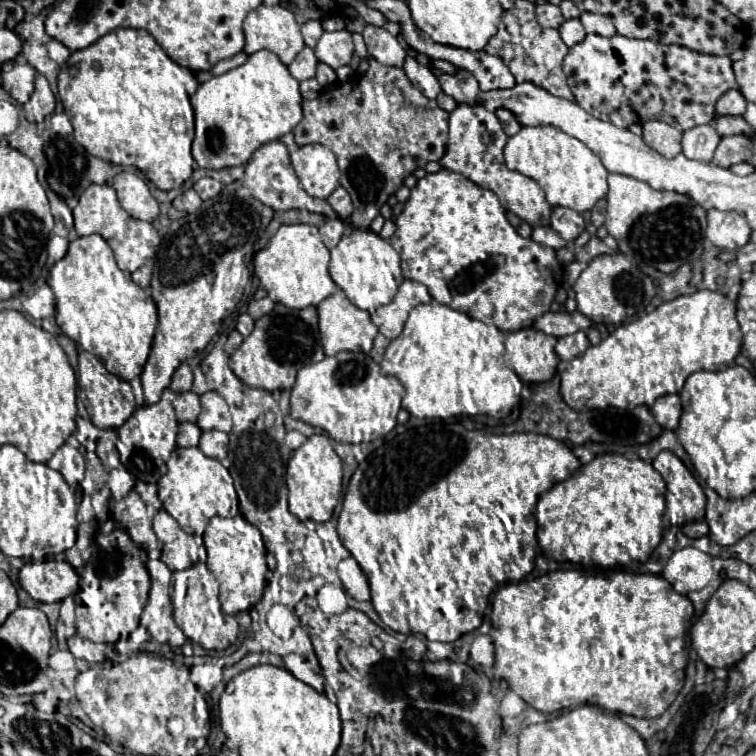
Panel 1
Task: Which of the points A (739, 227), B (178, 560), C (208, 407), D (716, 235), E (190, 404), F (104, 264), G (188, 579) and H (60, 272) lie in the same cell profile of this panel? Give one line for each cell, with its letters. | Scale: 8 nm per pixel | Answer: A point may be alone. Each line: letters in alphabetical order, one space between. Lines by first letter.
A D
B
C
E
F H
G

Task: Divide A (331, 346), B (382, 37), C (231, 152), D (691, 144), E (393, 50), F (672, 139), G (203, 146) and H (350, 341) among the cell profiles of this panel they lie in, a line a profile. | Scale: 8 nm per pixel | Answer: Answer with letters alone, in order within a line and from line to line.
A H
B E
C G
D
F

